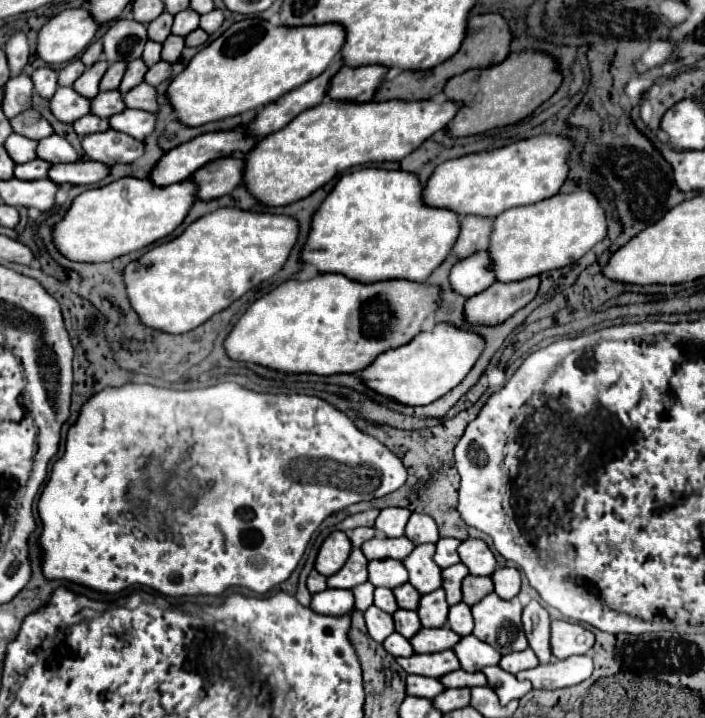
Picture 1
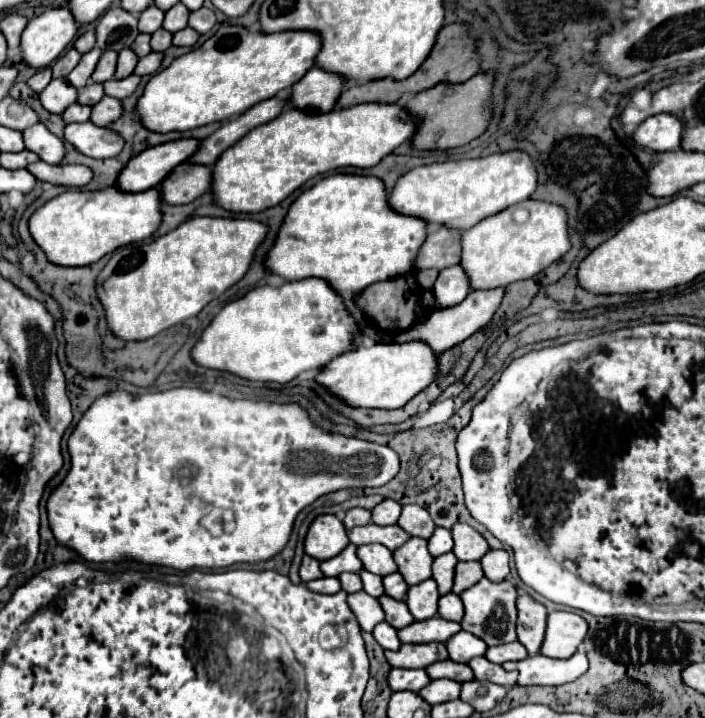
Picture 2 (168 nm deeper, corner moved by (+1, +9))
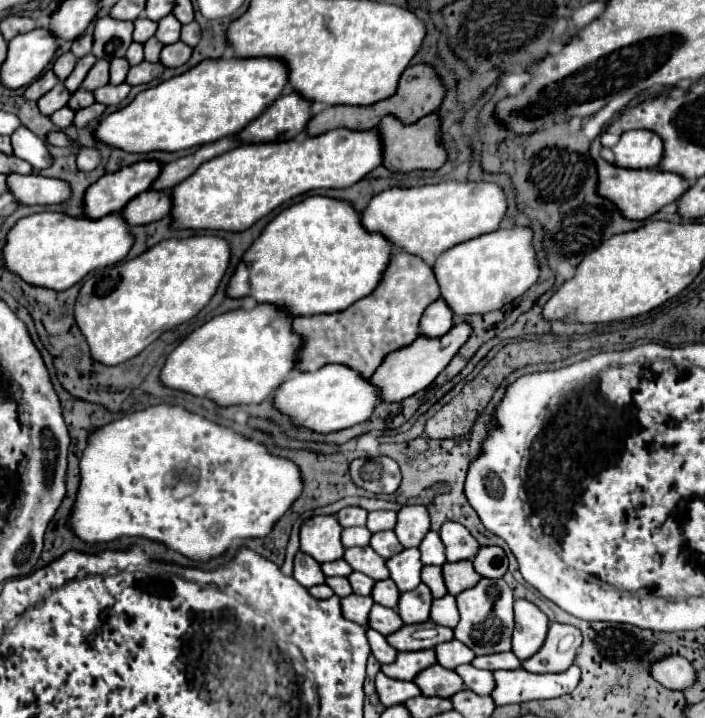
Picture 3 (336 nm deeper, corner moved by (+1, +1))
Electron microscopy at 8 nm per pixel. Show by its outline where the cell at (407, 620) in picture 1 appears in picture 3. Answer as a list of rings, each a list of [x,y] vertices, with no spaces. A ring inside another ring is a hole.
[[[375,604],[369,612],[369,626],[373,630],[381,632],[383,636],[389,636],[389,634],[397,632],[403,626],[403,622],[401,622],[401,616],[395,610]]]

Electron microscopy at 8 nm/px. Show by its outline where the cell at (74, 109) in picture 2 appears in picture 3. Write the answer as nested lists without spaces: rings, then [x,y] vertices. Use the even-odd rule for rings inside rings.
[[[59,108],[57,112],[53,112],[53,116],[51,116],[51,122],[57,126],[57,128],[67,128],[67,126],[71,126],[71,122],[73,122],[73,116],[75,116],[75,112],[71,110],[71,108]]]

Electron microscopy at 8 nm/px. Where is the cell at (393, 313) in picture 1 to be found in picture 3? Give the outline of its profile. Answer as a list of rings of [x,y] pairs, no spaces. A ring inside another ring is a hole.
[[[257,304],[253,310],[233,310],[213,320],[205,322],[193,330],[165,360],[159,380],[163,386],[181,390],[193,396],[209,398],[217,406],[237,406],[237,404],[259,404],[271,396],[283,378],[295,366],[295,352],[301,344],[301,336],[291,330],[291,318],[285,312],[279,312],[271,304]]]

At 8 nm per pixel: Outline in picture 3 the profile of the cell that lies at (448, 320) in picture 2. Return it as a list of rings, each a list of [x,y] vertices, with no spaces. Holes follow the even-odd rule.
[[[459,324],[459,326],[453,326],[441,338],[419,336],[411,346],[391,352],[385,358],[385,362],[381,364],[381,368],[377,368],[377,372],[371,376],[373,384],[377,384],[377,388],[381,388],[381,402],[401,402],[401,400],[417,394],[419,390],[425,390],[437,378],[437,374],[449,364],[451,356],[465,344],[469,334],[471,334],[471,326]]]

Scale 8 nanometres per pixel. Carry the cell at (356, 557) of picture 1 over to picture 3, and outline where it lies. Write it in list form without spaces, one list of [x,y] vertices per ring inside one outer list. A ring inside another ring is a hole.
[[[343,558],[335,560],[335,562],[321,564],[321,570],[323,570],[325,576],[349,576],[353,572],[353,568]]]

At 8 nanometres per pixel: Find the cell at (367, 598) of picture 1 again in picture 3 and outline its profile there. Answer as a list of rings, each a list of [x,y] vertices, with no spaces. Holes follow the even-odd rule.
[[[327,578],[325,584],[327,584],[329,588],[333,588],[333,592],[335,592],[337,596],[341,596],[341,598],[343,598],[343,596],[349,596],[349,594],[353,592],[347,578]]]

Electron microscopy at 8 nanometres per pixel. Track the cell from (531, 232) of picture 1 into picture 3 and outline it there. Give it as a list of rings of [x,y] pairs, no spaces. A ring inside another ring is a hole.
[[[501,228],[443,252],[433,264],[433,274],[439,284],[441,298],[449,304],[451,312],[455,316],[493,312],[527,292],[539,278],[531,236],[529,228]]]

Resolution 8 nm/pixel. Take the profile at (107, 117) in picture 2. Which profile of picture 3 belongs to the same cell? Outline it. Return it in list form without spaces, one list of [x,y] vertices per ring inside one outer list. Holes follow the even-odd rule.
[[[95,102],[93,106],[87,106],[87,108],[81,108],[81,110],[77,110],[77,112],[75,112],[73,126],[83,128],[85,124],[89,124],[89,122],[91,122],[91,120],[95,120],[95,118],[99,118],[101,114],[103,114],[103,104]]]

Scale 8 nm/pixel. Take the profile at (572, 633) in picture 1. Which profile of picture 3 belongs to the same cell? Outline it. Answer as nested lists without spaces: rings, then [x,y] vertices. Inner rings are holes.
[[[553,622],[547,634],[545,644],[529,660],[523,660],[521,666],[529,672],[563,672],[573,664],[575,650],[581,646],[581,632],[573,626]]]

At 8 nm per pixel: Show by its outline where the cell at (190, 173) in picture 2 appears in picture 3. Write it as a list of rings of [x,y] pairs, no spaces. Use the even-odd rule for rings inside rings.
[[[141,192],[135,196],[125,208],[121,216],[125,216],[129,226],[145,226],[165,218],[171,212],[171,198],[169,192]]]

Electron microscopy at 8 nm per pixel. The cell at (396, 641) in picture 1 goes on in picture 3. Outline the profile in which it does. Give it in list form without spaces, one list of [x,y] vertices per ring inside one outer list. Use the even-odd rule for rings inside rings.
[[[369,628],[369,630],[367,630],[367,638],[369,638],[369,642],[371,642],[373,656],[377,658],[379,664],[391,664],[391,662],[395,660],[397,650],[387,644],[387,640],[385,640],[383,634],[379,634],[377,630],[371,630],[371,628]]]

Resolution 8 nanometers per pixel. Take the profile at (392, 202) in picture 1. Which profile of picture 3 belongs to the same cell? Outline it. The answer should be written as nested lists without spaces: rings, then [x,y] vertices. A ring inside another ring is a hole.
[[[309,196],[283,212],[279,212],[259,234],[259,238],[247,248],[241,262],[227,284],[229,298],[251,296],[257,302],[273,304],[287,316],[309,316],[309,314],[331,314],[349,308],[359,298],[369,296],[379,284],[383,268],[387,268],[393,254],[393,244],[379,234],[369,234],[361,226],[359,214],[351,204],[325,196]]]

